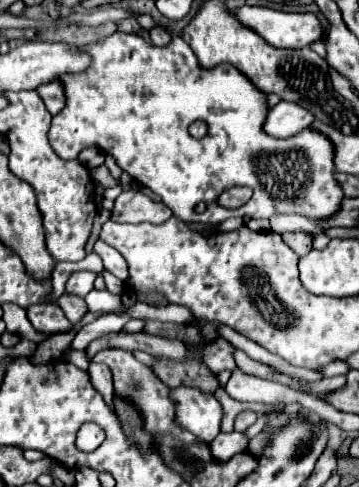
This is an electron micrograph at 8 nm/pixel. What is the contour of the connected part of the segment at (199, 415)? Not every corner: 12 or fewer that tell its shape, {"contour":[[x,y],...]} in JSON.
{"contour":[[171,389],[177,421],[211,443],[221,405],[199,389]]}

